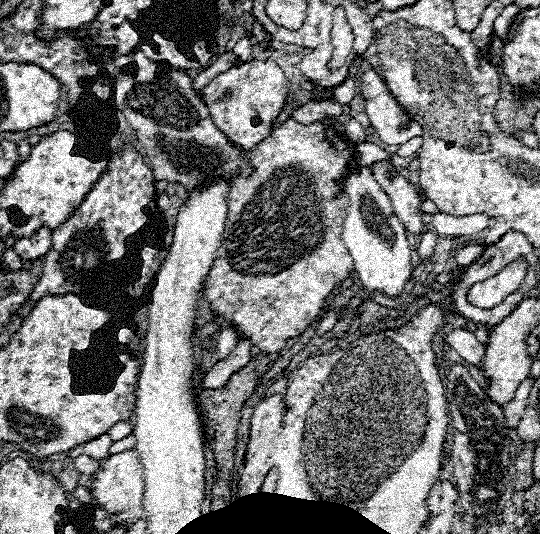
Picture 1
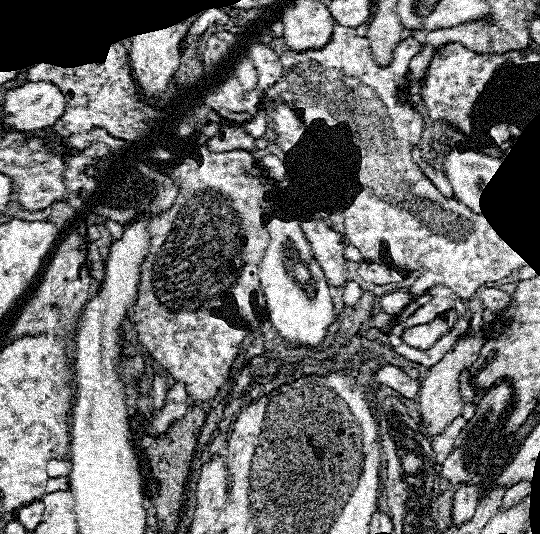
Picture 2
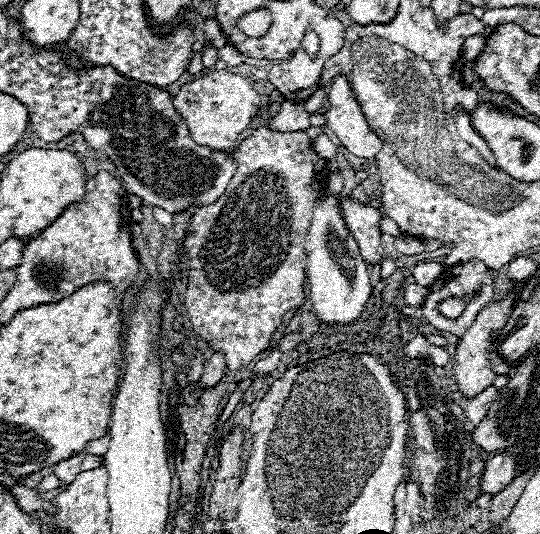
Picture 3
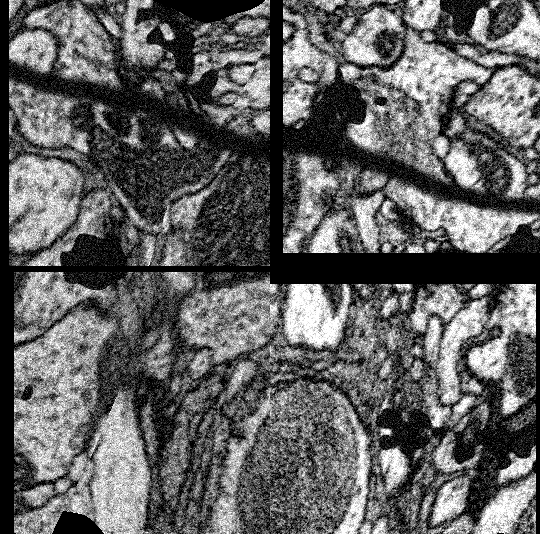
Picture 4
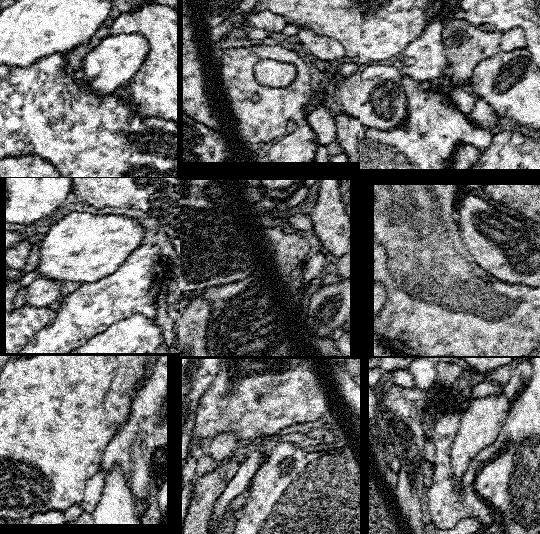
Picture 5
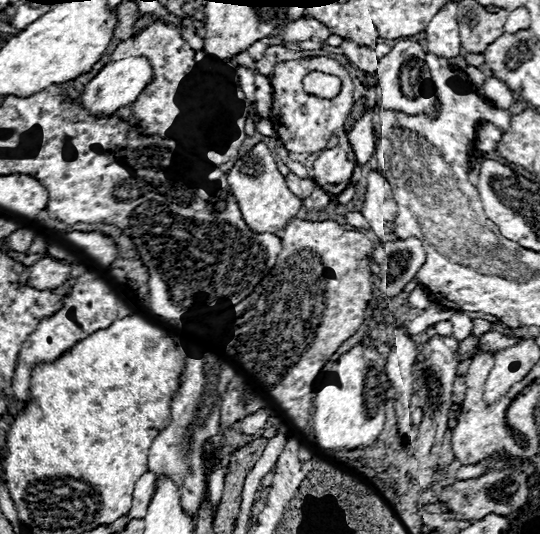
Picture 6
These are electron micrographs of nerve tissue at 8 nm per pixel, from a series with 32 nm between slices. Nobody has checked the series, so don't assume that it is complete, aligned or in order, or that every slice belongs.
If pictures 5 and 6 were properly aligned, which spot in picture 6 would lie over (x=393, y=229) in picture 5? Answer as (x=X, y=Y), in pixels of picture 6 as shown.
(x=414, y=196)

